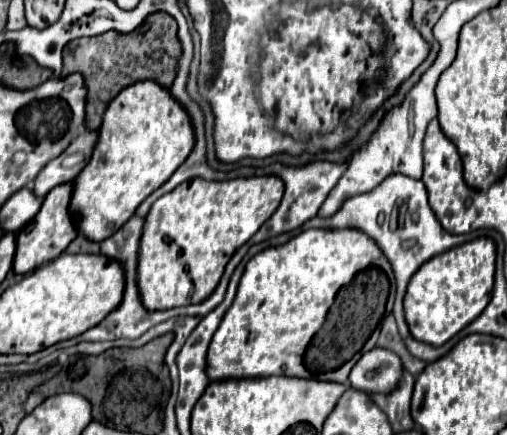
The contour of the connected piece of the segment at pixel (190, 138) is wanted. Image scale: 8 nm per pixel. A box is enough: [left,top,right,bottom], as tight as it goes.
[71,81,195,241]

